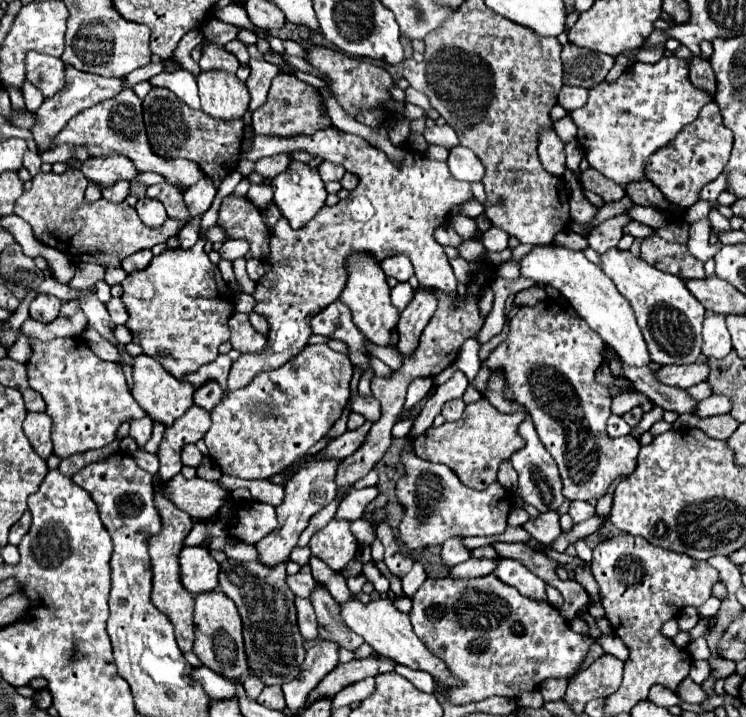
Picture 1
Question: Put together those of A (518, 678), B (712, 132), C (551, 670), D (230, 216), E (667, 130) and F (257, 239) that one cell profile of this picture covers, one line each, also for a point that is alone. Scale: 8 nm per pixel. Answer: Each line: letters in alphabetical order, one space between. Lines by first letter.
A C
B
D F
E

